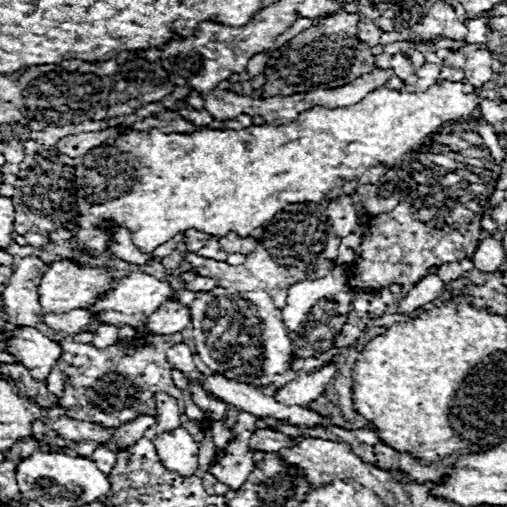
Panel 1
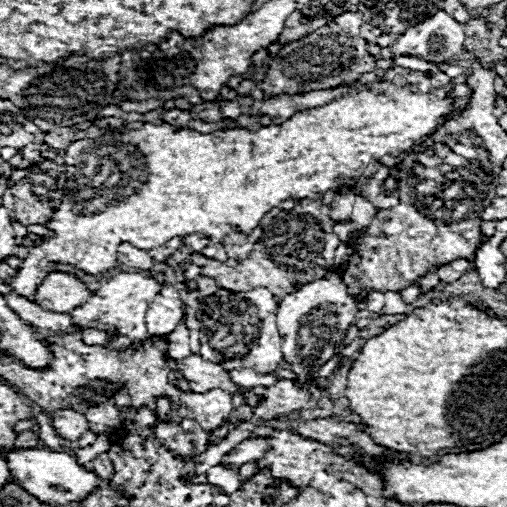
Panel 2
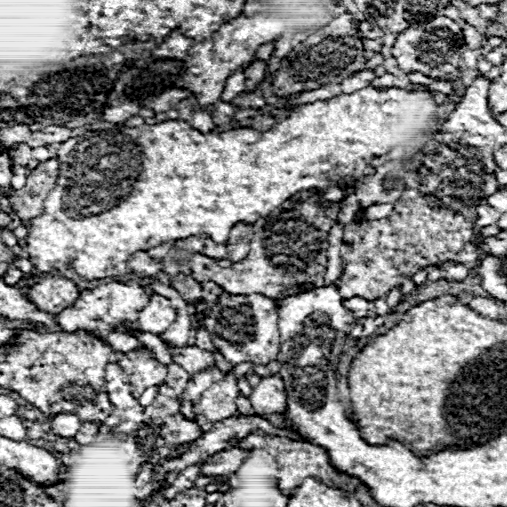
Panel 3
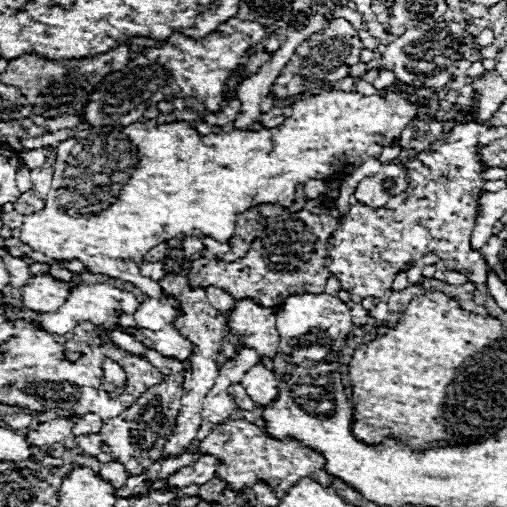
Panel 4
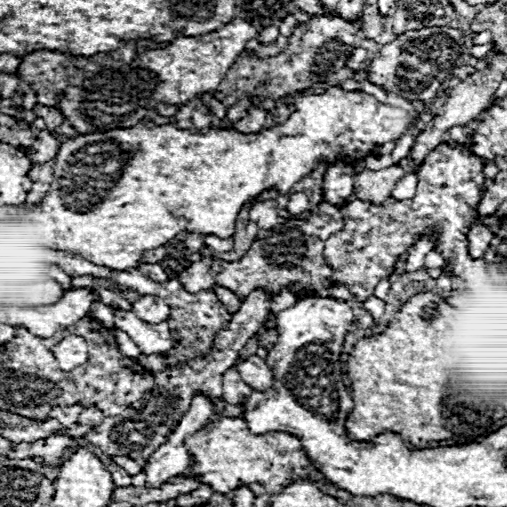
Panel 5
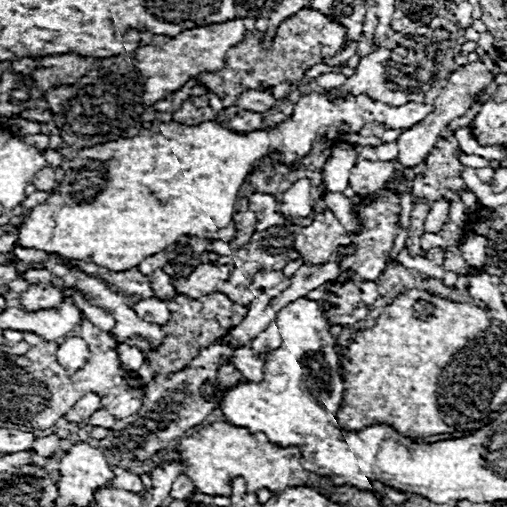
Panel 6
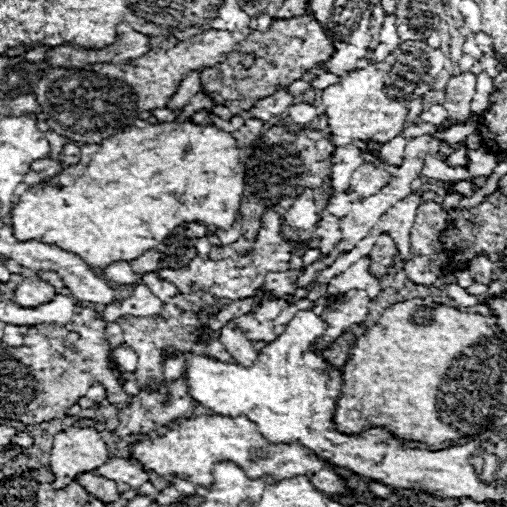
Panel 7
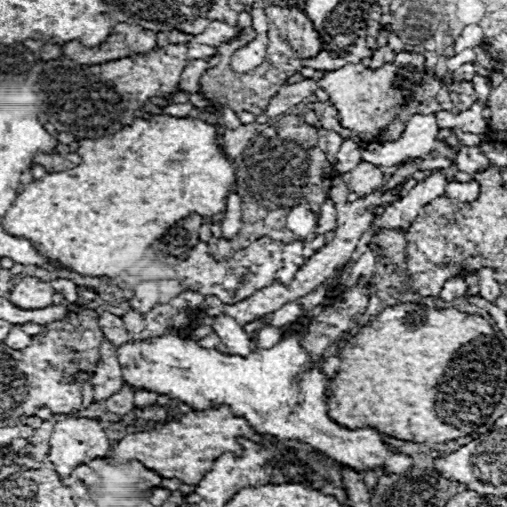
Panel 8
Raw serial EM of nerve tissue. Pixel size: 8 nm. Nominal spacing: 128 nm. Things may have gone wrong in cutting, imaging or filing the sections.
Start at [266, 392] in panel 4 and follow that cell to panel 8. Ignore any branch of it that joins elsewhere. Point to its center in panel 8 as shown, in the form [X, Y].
[231, 332]

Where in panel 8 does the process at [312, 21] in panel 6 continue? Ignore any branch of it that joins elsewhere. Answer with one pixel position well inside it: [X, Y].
[292, 39]

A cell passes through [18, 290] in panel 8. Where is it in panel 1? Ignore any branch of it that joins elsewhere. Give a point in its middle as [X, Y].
[66, 286]

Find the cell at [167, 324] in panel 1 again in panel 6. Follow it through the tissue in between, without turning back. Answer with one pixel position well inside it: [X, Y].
[152, 310]

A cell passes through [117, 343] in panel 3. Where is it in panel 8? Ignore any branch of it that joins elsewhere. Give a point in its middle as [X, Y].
[277, 390]

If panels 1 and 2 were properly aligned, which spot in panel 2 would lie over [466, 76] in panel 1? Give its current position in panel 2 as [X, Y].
[466, 76]

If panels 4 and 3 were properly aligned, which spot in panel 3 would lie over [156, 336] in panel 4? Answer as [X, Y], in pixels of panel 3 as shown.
[156, 336]

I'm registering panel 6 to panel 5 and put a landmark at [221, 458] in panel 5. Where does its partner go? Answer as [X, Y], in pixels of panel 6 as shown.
[224, 464]

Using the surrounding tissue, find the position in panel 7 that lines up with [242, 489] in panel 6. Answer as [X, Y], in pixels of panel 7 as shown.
[239, 483]

